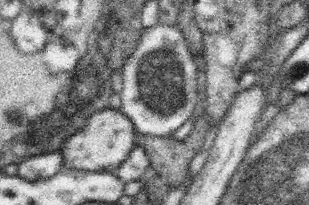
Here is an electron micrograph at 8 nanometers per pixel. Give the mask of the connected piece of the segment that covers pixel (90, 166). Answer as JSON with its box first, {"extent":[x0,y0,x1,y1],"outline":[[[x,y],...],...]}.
{"extent":[60,106,136,173],"outline":[[[107,106],[106,109],[93,113],[83,128],[65,139],[60,151],[63,155],[64,169],[116,173],[135,145],[136,130],[128,115],[120,109],[111,109]]]}

